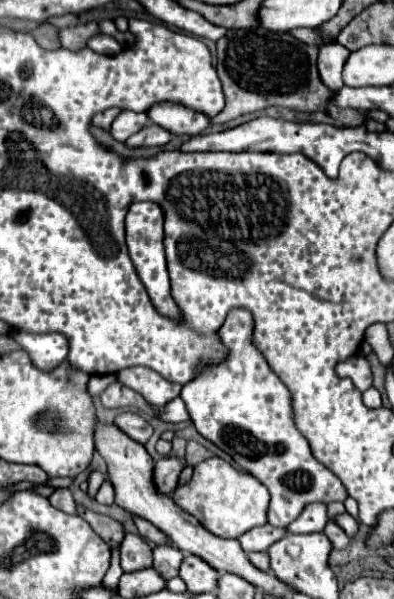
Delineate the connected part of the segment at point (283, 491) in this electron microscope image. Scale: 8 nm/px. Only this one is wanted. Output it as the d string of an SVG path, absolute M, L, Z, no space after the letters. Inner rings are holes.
M234 308L232 312L228 312L228 318L218 332L224 346L230 352L226 362L222 362L220 366L218 364L206 366L192 382L188 382L182 388L180 396L186 404L186 410L190 414L192 424L196 426L196 430L206 440L214 442L220 450L230 454L242 470L256 476L270 490L272 500L270 500L270 508L268 508L268 522L272 526L288 526L290 522L294 522L300 516L300 512L304 510L306 504L310 504L310 502L330 504L336 500L344 502L348 494L346 494L342 482L312 456L308 440L296 430L294 412L292 412L292 404L290 404L290 392L276 378L276 374L270 370L264 356L252 344L252 330L254 330L254 320L248 310Z

